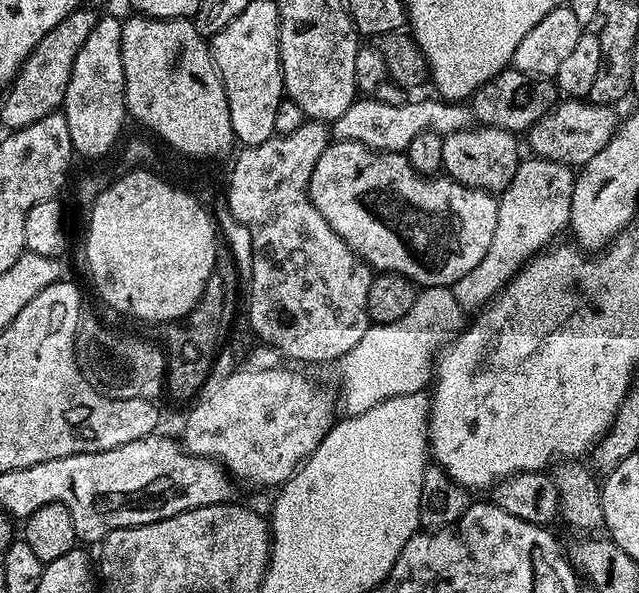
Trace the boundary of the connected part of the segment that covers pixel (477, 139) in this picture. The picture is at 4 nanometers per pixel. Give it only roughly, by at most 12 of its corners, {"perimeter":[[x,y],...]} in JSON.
{"perimeter":[[472,127],[443,138],[442,172],[492,195],[513,183],[520,138]]}

